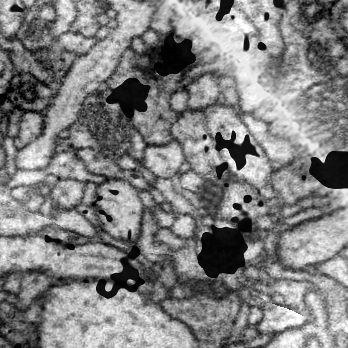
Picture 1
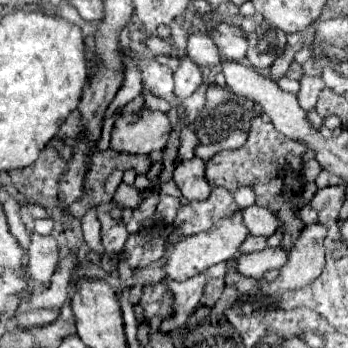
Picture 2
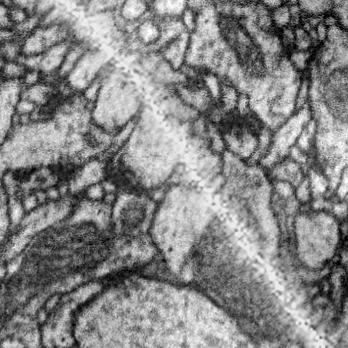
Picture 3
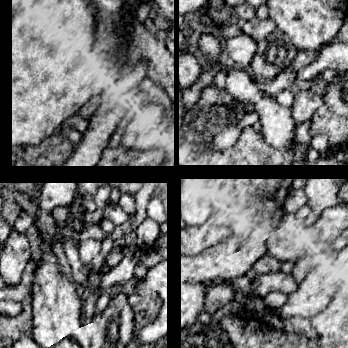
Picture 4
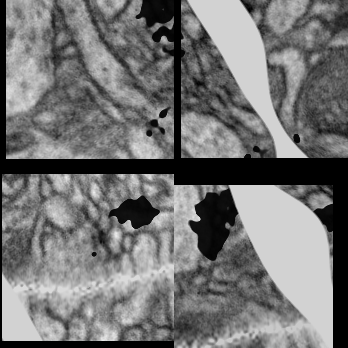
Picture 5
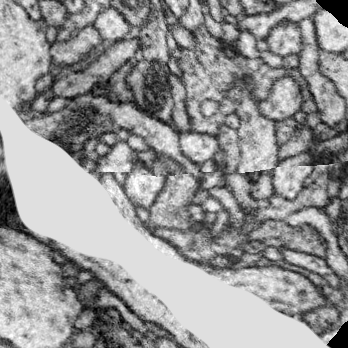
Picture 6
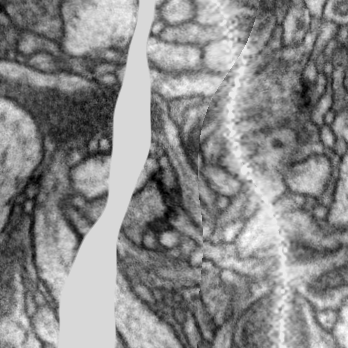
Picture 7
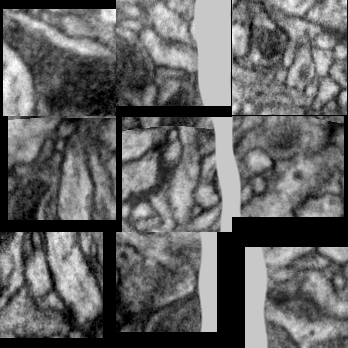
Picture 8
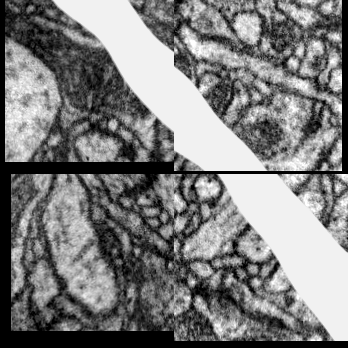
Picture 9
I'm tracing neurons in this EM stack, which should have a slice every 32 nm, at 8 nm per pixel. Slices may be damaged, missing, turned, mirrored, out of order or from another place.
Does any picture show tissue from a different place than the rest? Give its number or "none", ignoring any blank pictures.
3

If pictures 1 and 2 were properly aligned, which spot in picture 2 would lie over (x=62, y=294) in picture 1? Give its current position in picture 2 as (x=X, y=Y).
(x=74, y=34)

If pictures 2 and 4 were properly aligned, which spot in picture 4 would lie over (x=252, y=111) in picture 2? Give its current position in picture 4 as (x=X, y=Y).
(x=245, y=117)

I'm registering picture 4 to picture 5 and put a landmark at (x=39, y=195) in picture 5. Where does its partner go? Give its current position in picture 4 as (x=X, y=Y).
(x=275, y=97)

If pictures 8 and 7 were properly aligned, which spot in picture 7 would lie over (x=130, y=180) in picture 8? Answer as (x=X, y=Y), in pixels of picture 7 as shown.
(x=140, y=212)

